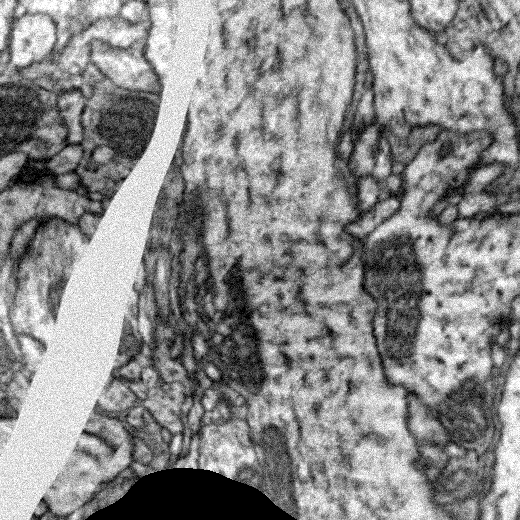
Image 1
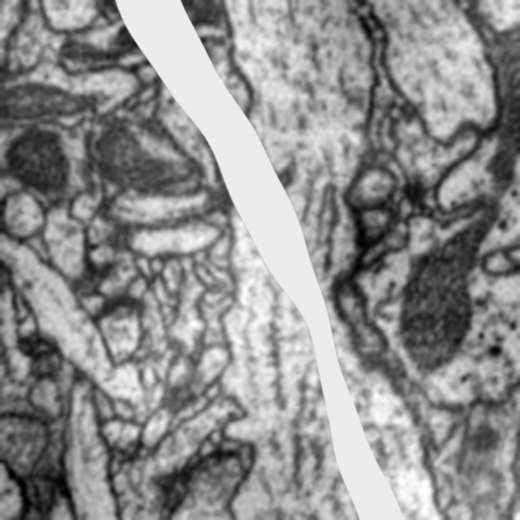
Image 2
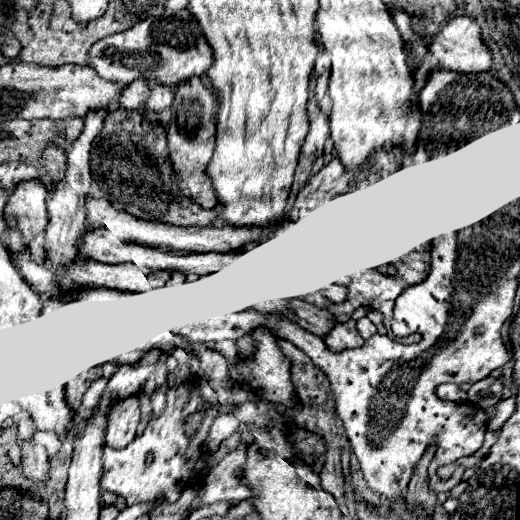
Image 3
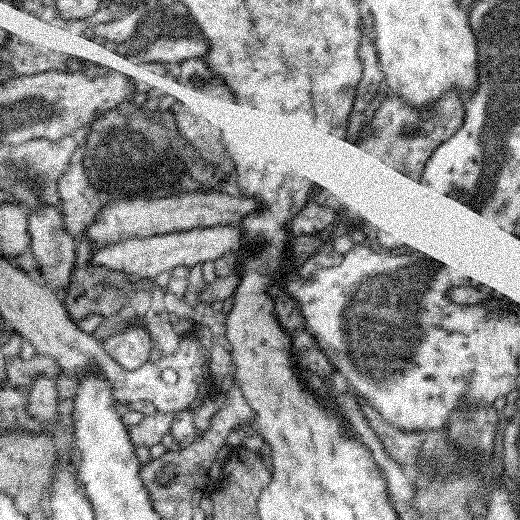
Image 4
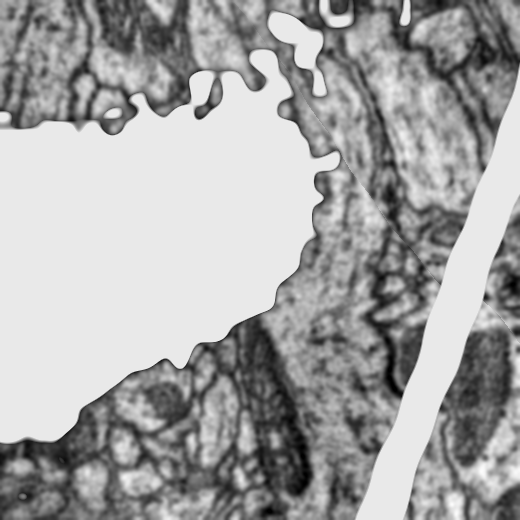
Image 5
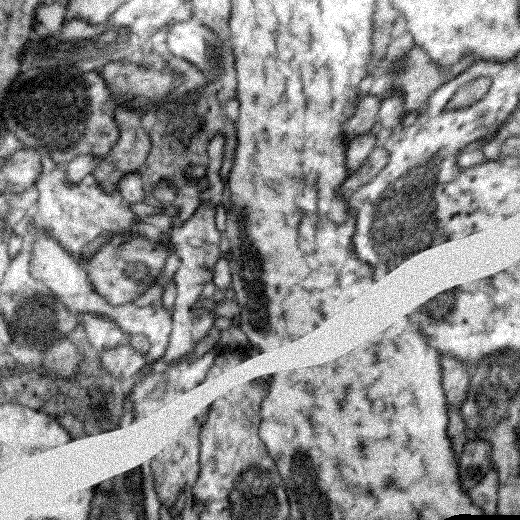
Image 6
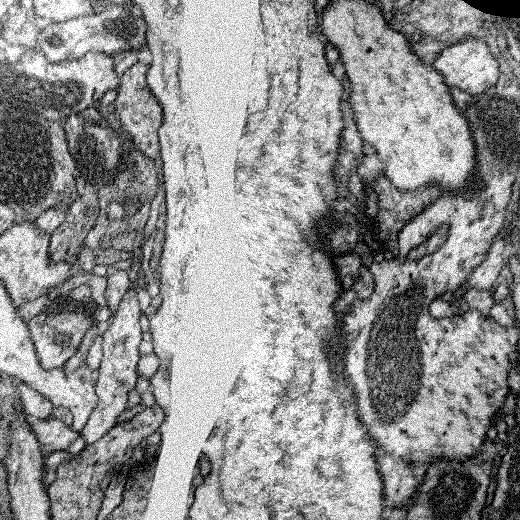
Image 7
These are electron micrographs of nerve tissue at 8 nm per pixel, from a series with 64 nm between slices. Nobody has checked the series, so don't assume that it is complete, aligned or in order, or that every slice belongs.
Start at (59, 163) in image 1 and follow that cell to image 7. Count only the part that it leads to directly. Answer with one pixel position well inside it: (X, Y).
(87, 259)

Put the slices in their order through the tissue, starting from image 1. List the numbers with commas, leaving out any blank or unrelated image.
1, 5, 6, 7, 2, 4, 3

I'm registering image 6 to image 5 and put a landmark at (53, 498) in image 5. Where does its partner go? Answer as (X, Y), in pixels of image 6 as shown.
(39, 385)

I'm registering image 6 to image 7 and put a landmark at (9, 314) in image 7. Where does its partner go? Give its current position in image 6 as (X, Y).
(68, 254)

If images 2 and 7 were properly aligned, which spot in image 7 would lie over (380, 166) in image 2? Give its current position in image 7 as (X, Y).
(338, 212)

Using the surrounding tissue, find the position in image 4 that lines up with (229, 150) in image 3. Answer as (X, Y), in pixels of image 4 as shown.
(259, 100)

